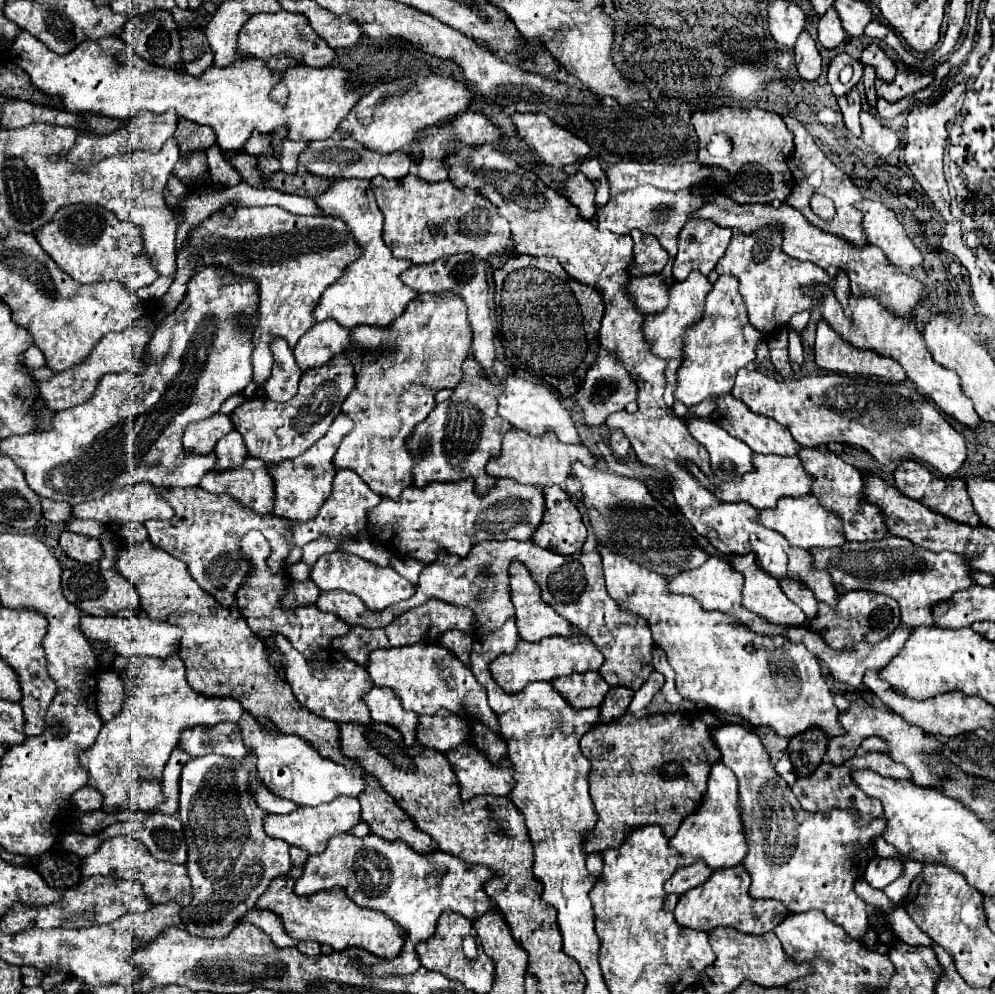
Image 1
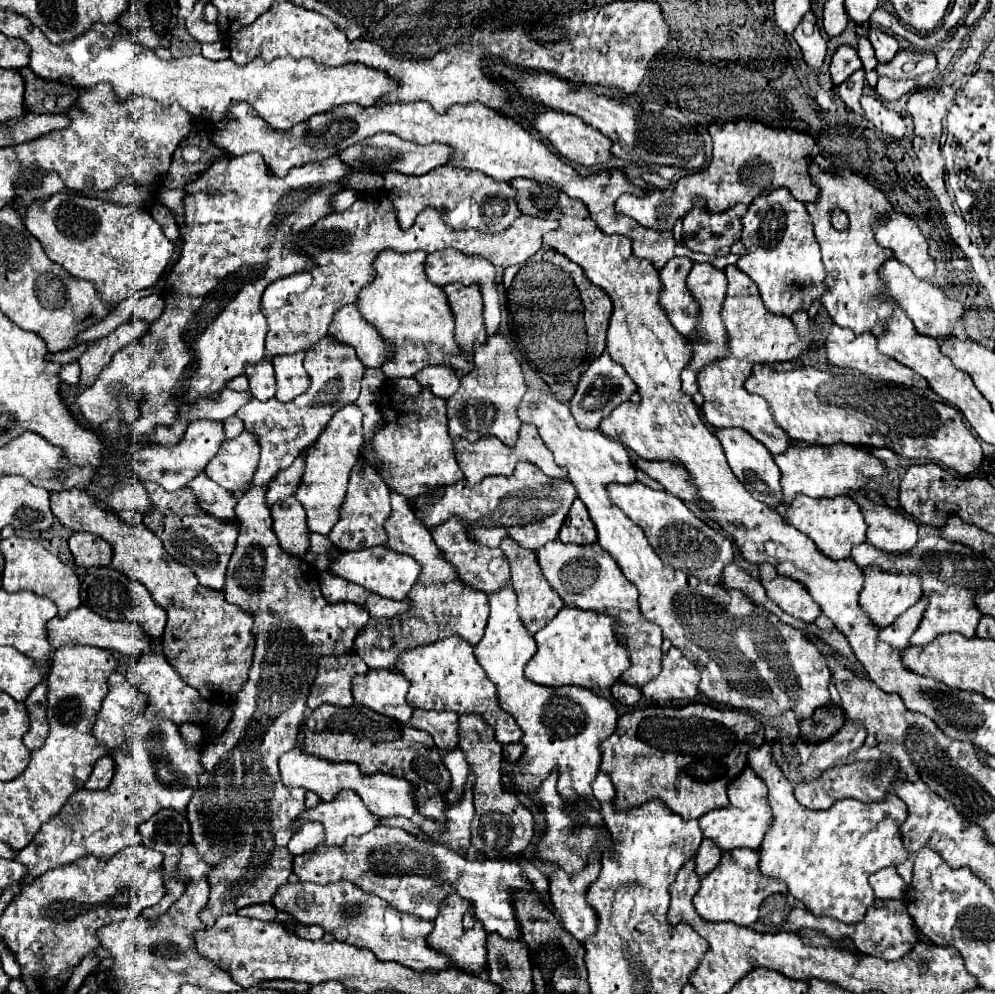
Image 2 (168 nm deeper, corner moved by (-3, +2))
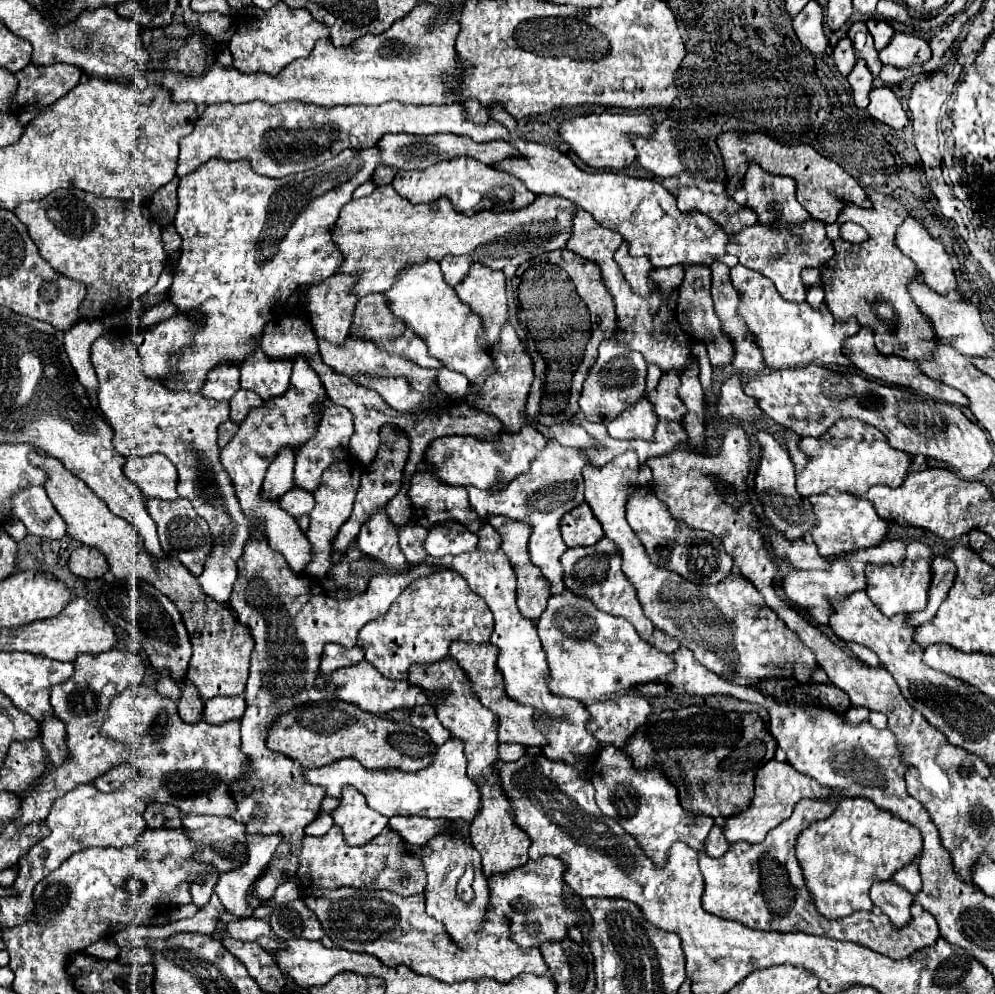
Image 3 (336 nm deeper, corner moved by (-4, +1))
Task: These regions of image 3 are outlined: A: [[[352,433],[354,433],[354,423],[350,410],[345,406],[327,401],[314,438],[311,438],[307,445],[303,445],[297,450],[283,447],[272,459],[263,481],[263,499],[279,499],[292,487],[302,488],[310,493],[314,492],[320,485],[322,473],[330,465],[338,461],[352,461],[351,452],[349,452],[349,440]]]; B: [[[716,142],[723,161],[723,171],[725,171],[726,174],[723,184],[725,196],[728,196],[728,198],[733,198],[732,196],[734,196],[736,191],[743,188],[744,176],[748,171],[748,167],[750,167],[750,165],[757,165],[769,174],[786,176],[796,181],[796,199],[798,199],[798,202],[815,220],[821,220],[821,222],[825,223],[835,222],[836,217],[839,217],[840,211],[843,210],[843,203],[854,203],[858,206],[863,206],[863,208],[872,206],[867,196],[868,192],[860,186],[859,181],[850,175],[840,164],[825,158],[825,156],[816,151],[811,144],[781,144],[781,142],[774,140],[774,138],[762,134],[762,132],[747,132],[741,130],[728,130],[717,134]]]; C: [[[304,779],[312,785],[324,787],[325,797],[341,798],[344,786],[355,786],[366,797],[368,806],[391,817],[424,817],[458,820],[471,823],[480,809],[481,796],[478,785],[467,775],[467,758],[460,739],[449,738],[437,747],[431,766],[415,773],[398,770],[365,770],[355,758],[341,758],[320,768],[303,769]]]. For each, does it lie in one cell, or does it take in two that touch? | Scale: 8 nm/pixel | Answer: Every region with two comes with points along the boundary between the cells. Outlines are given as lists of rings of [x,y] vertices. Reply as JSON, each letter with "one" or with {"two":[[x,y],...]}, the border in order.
{"A":{"two":[[296,450],[292,473],[295,486]]},"B":"one","C":"one"}

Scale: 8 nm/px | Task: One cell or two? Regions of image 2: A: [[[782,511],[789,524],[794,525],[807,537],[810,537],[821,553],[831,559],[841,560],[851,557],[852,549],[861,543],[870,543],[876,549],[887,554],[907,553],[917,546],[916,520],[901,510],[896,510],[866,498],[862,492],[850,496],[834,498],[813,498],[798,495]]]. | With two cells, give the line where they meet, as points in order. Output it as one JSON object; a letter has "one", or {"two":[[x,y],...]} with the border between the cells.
{"A":{"two":[[850,496],[861,507],[862,515],[867,525],[865,532],[866,541]]}}

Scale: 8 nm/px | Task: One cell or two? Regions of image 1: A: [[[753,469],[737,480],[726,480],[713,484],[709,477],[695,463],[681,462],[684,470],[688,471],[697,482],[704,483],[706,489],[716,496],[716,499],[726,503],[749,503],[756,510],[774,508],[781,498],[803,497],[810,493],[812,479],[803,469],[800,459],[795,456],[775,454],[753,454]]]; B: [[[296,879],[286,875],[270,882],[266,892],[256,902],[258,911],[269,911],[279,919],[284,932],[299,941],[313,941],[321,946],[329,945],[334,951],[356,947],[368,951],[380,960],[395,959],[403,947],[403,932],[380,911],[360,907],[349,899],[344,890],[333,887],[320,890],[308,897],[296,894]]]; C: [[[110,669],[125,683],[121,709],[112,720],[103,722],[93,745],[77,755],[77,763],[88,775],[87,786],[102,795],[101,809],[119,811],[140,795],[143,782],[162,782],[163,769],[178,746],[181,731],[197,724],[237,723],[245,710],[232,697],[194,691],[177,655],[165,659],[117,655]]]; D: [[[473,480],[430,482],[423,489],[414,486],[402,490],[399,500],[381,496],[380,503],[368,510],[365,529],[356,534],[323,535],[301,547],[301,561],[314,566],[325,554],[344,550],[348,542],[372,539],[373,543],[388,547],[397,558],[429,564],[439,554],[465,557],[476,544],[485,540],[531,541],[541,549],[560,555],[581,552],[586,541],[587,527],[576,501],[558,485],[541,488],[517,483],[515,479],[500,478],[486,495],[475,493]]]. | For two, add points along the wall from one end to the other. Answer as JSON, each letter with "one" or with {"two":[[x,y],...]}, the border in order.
{"A":"one","B":"one","C":"one","D":{"two":[[542,488],[541,495],[544,507],[541,519],[531,533],[530,539]]}}

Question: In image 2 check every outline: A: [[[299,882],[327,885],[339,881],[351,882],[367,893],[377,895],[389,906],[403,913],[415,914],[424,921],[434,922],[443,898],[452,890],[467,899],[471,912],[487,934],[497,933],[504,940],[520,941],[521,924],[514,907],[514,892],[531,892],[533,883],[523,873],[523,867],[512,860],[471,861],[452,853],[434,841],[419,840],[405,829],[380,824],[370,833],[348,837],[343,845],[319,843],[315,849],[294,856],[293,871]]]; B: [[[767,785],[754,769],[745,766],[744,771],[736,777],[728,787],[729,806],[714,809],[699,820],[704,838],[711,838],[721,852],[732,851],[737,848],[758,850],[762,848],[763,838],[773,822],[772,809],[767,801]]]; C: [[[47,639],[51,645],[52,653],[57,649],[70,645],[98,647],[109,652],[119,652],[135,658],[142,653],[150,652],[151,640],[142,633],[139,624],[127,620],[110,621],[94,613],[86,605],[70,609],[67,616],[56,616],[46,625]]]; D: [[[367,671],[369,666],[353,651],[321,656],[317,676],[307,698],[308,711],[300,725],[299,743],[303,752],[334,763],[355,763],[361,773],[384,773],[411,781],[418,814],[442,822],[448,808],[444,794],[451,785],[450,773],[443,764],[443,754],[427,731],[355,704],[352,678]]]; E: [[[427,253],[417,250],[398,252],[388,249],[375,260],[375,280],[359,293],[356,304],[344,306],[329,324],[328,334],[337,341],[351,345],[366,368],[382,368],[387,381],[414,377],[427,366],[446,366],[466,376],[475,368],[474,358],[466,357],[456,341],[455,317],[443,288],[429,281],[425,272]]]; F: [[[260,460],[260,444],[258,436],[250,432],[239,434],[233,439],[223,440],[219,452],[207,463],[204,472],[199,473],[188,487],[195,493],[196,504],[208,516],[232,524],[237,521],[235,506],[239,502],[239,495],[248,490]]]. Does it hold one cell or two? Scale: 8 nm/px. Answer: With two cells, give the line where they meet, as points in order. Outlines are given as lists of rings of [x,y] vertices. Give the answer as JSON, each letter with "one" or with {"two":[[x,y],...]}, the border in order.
{"A":"one","B":"one","C":"one","D":{"two":[[354,704],[339,706],[323,703],[308,711]]},"E":{"two":[[356,303],[361,315],[394,347],[394,354],[382,367]]},"F":{"two":[[203,472],[228,491],[237,493]]}}

